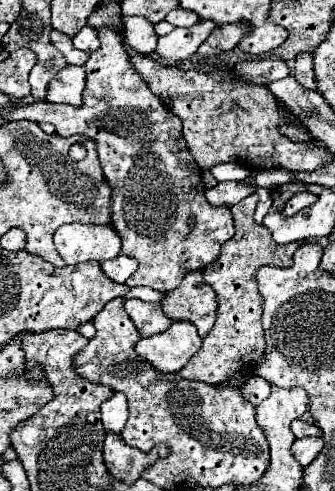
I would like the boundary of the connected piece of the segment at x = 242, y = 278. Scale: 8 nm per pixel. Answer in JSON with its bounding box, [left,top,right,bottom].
[179,195,301,385]

